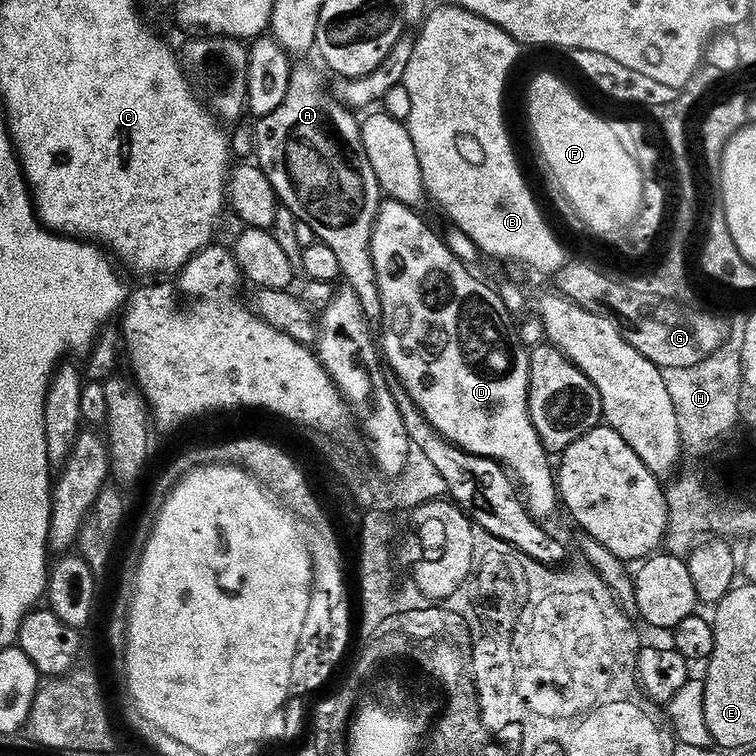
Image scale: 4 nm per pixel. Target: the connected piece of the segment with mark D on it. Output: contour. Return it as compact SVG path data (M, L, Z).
M388 198L381 203L380 212L374 222L371 250L378 290L382 298L382 314L378 321L378 344L382 349L383 359L386 361L391 375L399 380L400 385L408 391L410 398L430 422L430 426L434 426L434 430L438 430L441 436L445 436L450 443L457 444L462 450L475 456L485 456L504 465L505 469L518 481L519 487L526 497L528 513L535 520L548 522L548 519L556 512L556 504L558 508L558 480L554 475L553 465L552 468L548 465L550 454L542 446L542 442L538 438L538 430L534 430L528 409L528 383L530 382L530 362L532 361L529 345L526 346L520 341L520 336L516 333L517 321L508 312L497 289L493 285L483 284L472 273L475 271L469 265L464 264L451 253L451 250L447 248L445 237L441 233L436 233L418 213L420 212L415 207L408 207L400 201Z

